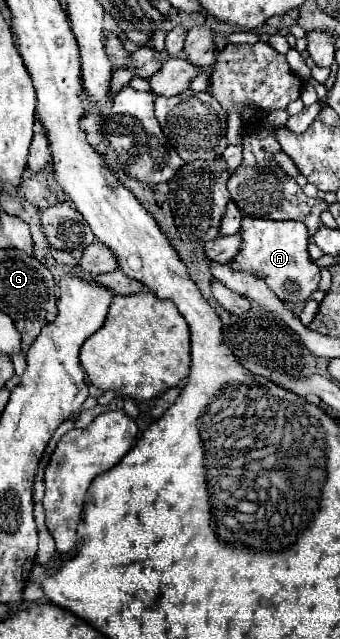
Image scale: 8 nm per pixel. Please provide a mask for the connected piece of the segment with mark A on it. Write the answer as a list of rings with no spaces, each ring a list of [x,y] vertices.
[[[243,218],[241,222],[243,248],[239,256],[231,262],[235,270],[251,272],[267,282],[267,286],[283,300],[283,302],[301,302],[309,300],[311,294],[319,286],[319,266],[309,258],[309,230],[305,224],[295,220],[275,222],[263,218]]]

